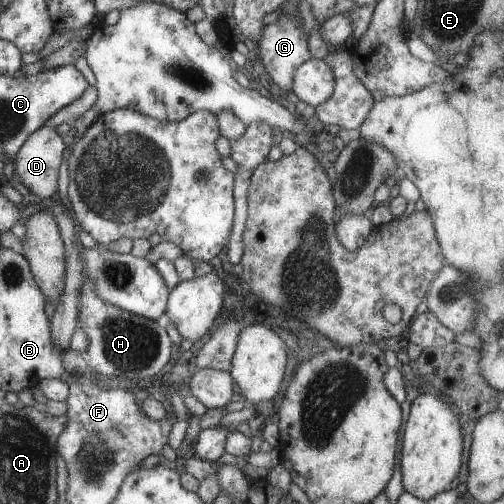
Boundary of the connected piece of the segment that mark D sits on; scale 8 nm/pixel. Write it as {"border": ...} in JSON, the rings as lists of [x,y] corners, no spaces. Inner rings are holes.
{"border":[[[41,126],[27,138],[13,156],[15,168],[13,174],[17,180],[28,189],[28,192],[38,196],[40,200],[48,200],[56,192],[57,170],[61,164],[61,154],[66,148],[66,139],[60,137],[55,129]]]}

